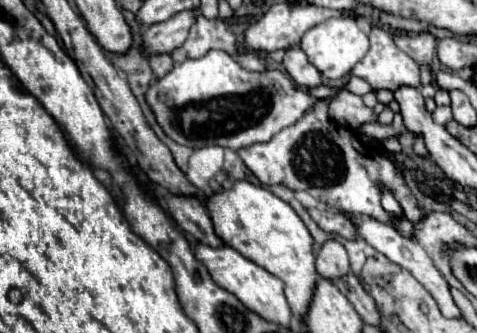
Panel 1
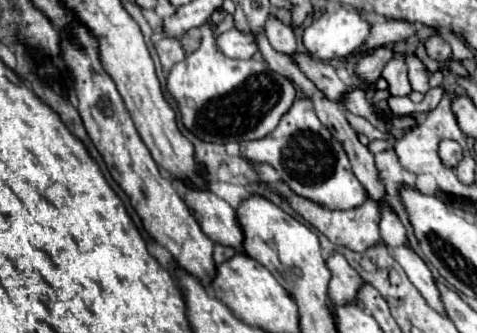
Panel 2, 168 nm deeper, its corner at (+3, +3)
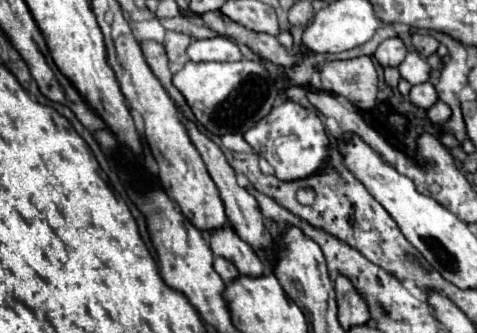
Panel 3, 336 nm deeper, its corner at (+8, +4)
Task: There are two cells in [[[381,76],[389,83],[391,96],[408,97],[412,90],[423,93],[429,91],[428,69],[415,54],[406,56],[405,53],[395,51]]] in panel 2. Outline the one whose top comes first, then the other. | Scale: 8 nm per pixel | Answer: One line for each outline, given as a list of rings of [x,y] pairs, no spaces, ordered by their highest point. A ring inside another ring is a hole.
[[[395,51],[392,59],[381,72],[381,76],[389,83],[388,90],[391,96],[408,97],[412,92],[405,53]]]
[[[416,55],[406,56],[408,78],[412,90],[419,92],[429,91],[429,73],[427,67]]]

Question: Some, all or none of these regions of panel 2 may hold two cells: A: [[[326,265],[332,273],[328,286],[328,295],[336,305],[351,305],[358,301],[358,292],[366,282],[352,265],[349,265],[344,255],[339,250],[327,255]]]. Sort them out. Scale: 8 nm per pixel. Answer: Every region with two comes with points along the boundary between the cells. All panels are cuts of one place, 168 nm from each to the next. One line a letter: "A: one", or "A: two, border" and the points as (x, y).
A: one

